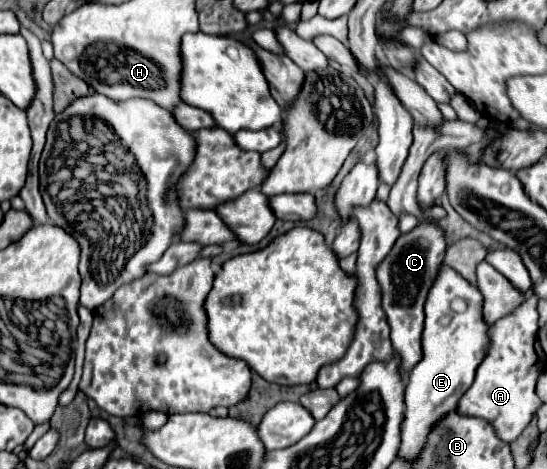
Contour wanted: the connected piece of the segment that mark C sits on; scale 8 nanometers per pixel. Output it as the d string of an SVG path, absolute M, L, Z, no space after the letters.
M420 221L418 227L406 235L400 235L388 257L380 263L376 275L382 287L382 307L390 325L390 339L396 355L400 357L402 377L422 359L420 337L424 329L424 301L430 291L430 285L438 273L438 267L444 261L446 241L444 231L432 221Z

